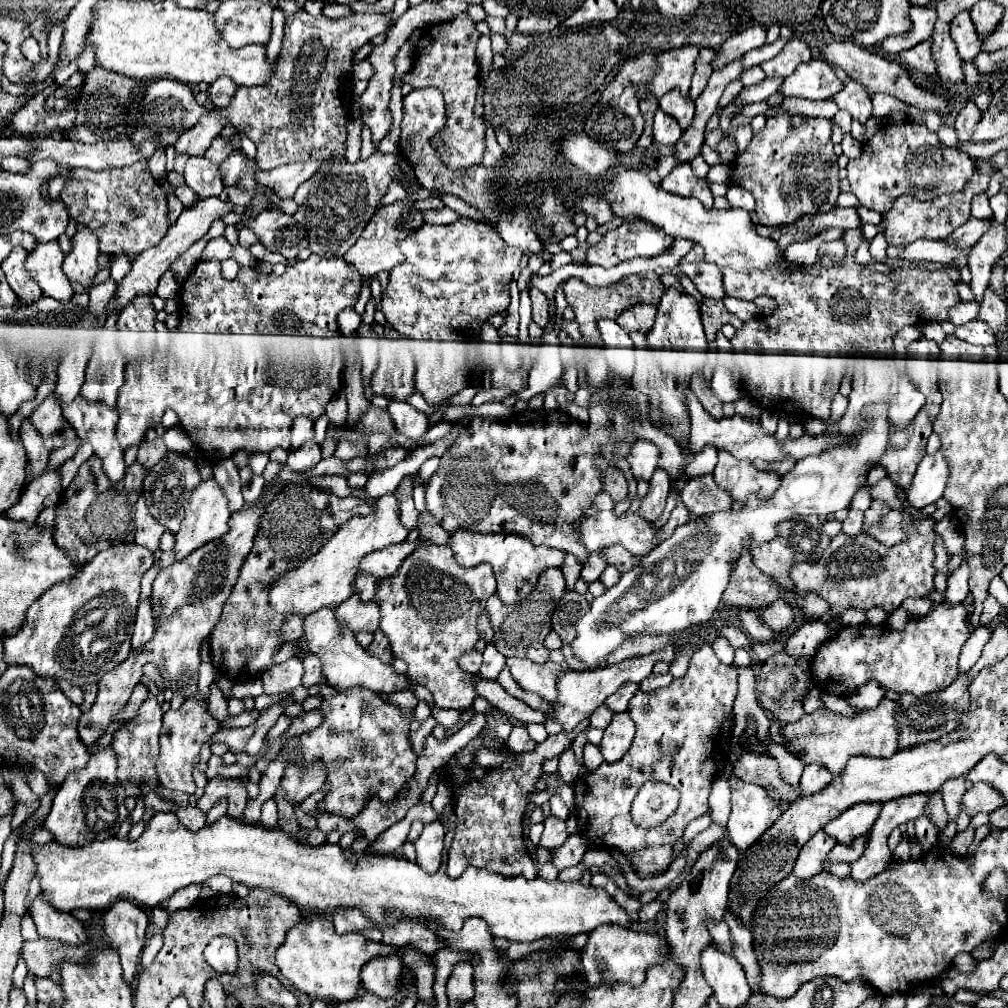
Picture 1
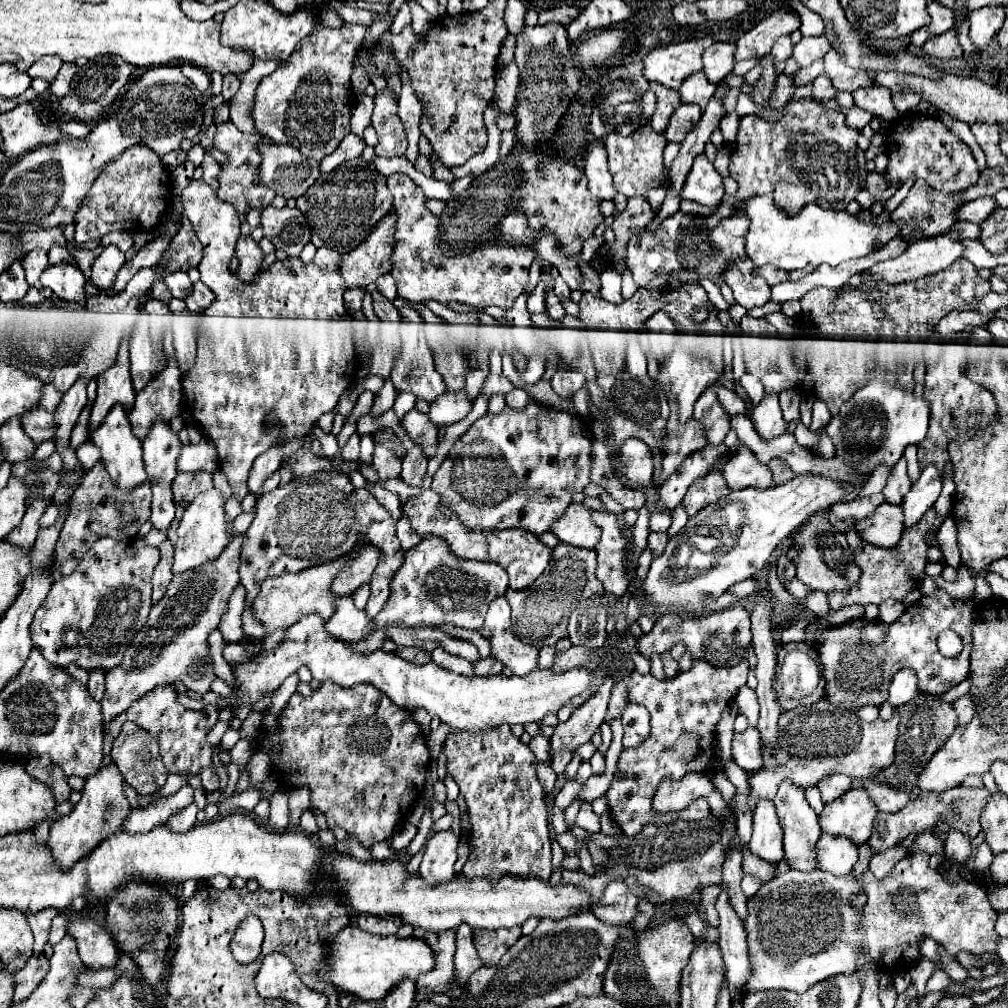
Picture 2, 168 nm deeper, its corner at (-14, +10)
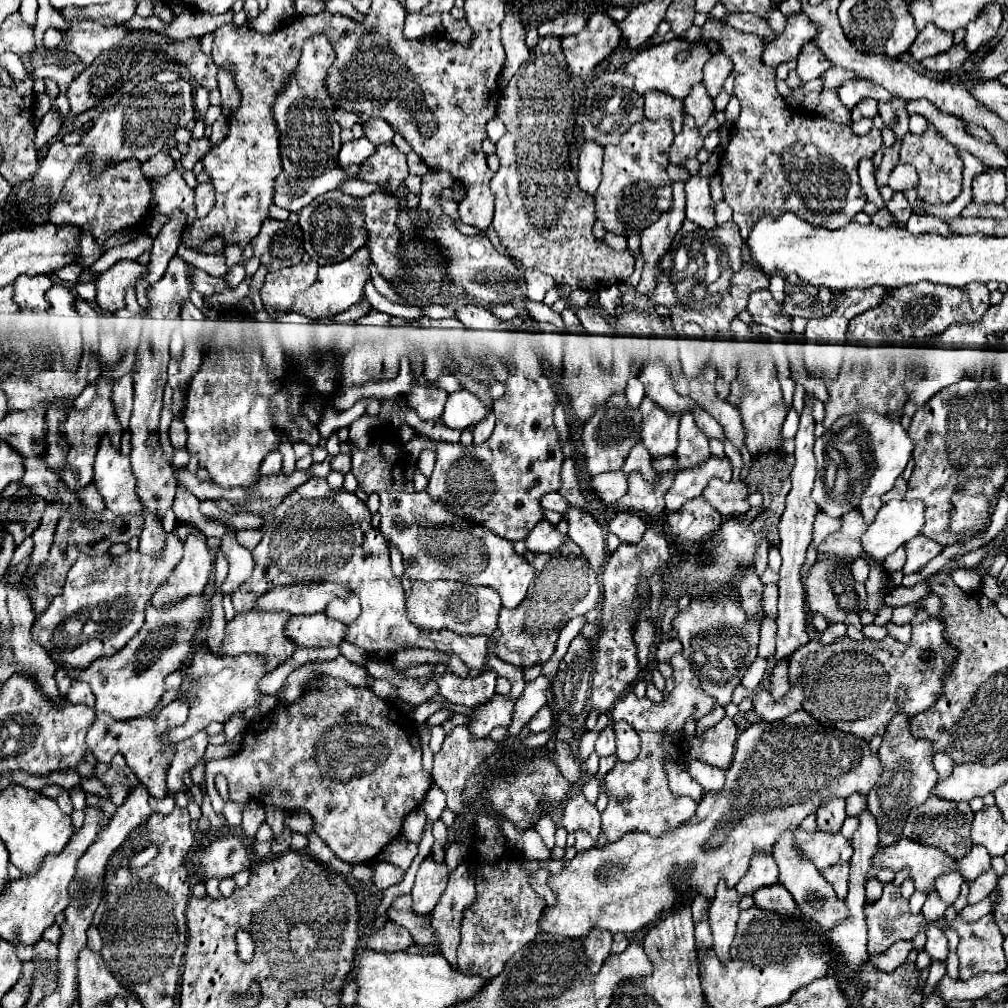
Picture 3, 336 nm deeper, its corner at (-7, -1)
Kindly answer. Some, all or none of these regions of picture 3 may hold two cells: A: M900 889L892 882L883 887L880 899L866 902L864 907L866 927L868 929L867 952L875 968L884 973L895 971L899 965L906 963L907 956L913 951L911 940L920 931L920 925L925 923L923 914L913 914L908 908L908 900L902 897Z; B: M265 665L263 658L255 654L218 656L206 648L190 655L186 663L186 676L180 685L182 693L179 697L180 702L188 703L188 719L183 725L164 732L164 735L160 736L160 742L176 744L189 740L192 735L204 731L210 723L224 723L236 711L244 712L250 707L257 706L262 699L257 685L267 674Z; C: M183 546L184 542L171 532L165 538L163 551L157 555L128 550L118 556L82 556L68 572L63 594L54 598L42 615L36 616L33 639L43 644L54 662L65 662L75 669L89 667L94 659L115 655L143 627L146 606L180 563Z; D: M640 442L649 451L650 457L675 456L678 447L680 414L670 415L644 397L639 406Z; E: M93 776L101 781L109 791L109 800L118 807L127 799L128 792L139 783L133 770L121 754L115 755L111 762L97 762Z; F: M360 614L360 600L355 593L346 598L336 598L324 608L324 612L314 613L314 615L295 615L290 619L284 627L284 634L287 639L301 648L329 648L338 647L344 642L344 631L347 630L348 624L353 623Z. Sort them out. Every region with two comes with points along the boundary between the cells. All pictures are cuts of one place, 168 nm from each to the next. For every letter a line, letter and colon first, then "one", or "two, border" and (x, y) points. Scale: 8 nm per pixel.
A: two, border (910, 940), (898, 940), (887, 950), (870, 956)
B: one
C: one
D: one
E: one
F: two, border (323, 613), (335, 619), (347, 625)

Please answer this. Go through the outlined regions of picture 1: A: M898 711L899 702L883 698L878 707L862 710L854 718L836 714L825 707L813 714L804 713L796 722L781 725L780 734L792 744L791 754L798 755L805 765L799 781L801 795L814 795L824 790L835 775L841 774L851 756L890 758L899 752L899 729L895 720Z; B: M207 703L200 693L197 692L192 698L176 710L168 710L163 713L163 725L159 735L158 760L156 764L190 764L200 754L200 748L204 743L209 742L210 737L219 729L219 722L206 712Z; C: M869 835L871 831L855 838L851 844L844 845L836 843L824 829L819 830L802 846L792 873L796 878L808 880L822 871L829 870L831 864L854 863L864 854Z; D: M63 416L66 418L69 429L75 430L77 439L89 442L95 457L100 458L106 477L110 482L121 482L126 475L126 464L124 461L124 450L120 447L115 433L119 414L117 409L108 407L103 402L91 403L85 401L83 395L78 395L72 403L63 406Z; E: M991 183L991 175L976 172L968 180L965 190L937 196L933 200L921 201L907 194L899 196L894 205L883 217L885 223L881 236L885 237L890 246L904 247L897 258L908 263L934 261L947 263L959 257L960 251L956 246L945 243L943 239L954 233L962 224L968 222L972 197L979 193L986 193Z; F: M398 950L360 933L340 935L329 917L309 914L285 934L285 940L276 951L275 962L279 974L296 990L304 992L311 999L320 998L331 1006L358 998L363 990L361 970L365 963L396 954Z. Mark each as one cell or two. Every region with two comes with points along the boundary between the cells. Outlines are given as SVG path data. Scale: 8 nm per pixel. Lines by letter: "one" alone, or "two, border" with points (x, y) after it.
A: two, border (805, 766), (809, 763), (818, 763), (834, 775)
B: one
C: two, border (837, 843), (827, 855), (824, 865), (826, 869)
D: one
E: two, border (942, 241), (939, 239), (917, 239), (904, 247)
F: one

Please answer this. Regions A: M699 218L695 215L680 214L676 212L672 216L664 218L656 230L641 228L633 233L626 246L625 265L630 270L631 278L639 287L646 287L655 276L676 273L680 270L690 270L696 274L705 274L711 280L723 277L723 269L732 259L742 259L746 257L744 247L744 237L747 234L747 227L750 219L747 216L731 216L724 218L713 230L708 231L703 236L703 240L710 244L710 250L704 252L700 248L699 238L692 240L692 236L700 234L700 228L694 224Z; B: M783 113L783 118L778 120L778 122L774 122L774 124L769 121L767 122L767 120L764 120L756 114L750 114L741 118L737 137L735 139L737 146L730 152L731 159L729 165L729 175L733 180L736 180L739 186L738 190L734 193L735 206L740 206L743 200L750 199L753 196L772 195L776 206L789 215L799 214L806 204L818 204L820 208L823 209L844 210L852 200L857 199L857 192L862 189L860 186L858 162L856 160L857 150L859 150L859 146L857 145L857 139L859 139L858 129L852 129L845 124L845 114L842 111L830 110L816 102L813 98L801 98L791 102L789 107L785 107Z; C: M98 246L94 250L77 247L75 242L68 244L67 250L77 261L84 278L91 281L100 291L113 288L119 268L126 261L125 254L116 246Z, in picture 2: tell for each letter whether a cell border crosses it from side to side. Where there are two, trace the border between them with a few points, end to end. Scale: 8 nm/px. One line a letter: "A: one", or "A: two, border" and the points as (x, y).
A: one
B: one
C: two, border (104, 248), (91, 262), (89, 280)

